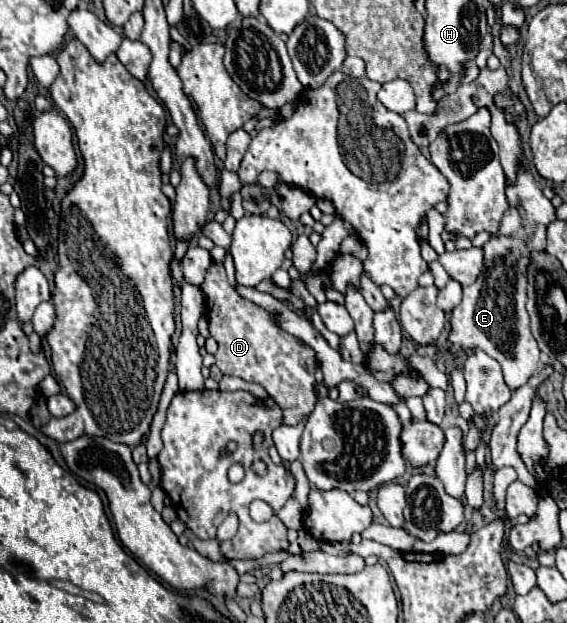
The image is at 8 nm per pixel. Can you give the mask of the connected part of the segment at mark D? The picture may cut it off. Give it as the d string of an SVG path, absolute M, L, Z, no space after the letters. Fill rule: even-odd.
M213 263L201 285L205 295L205 305L209 311L209 331L217 339L219 349L215 353L217 367L223 375L235 375L251 383L265 387L271 399L283 409L283 423L297 425L313 411L317 403L317 383L315 351L301 339L283 331L273 313L257 307L255 303L243 299L227 281L223 263Z

